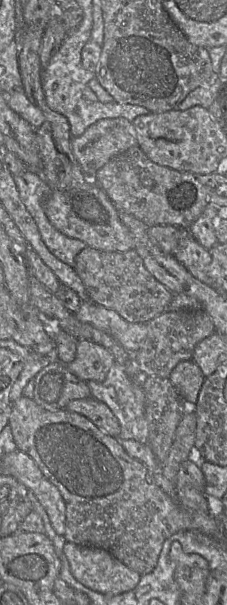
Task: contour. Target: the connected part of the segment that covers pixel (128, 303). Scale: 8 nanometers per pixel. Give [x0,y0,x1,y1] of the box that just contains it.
[74,246,174,323]

